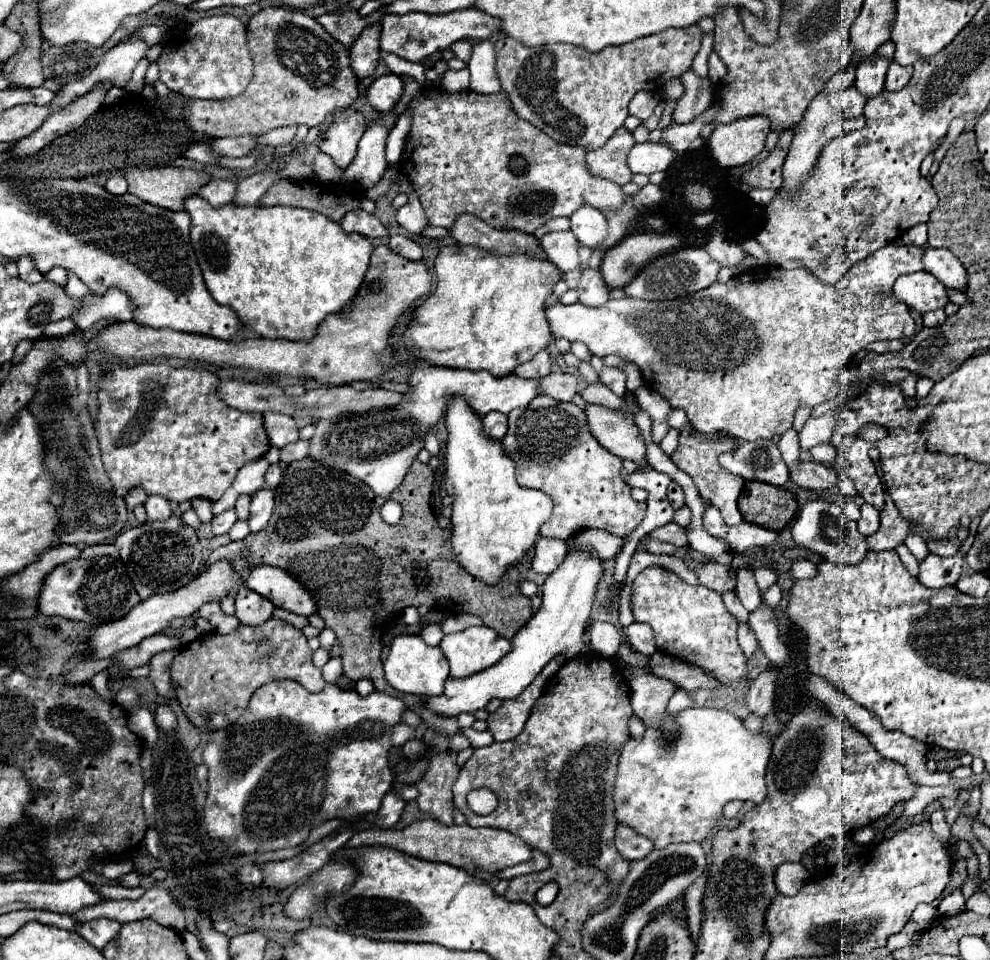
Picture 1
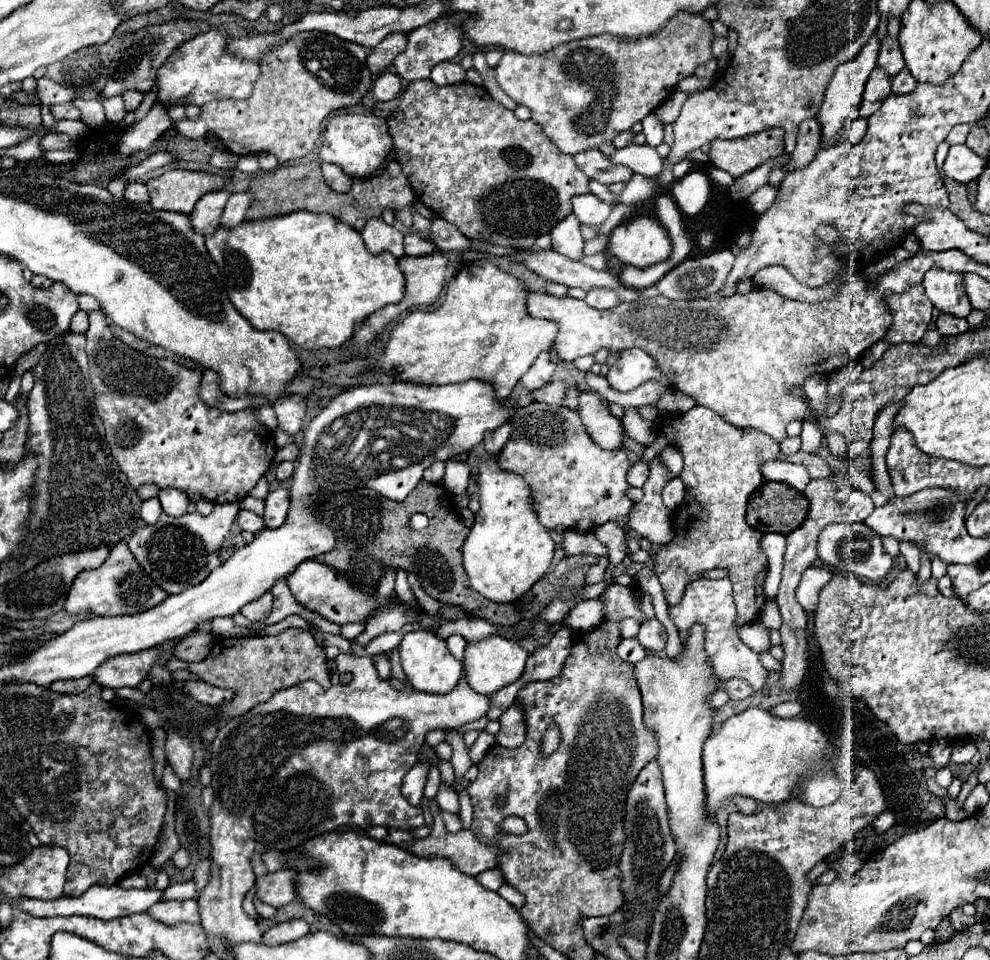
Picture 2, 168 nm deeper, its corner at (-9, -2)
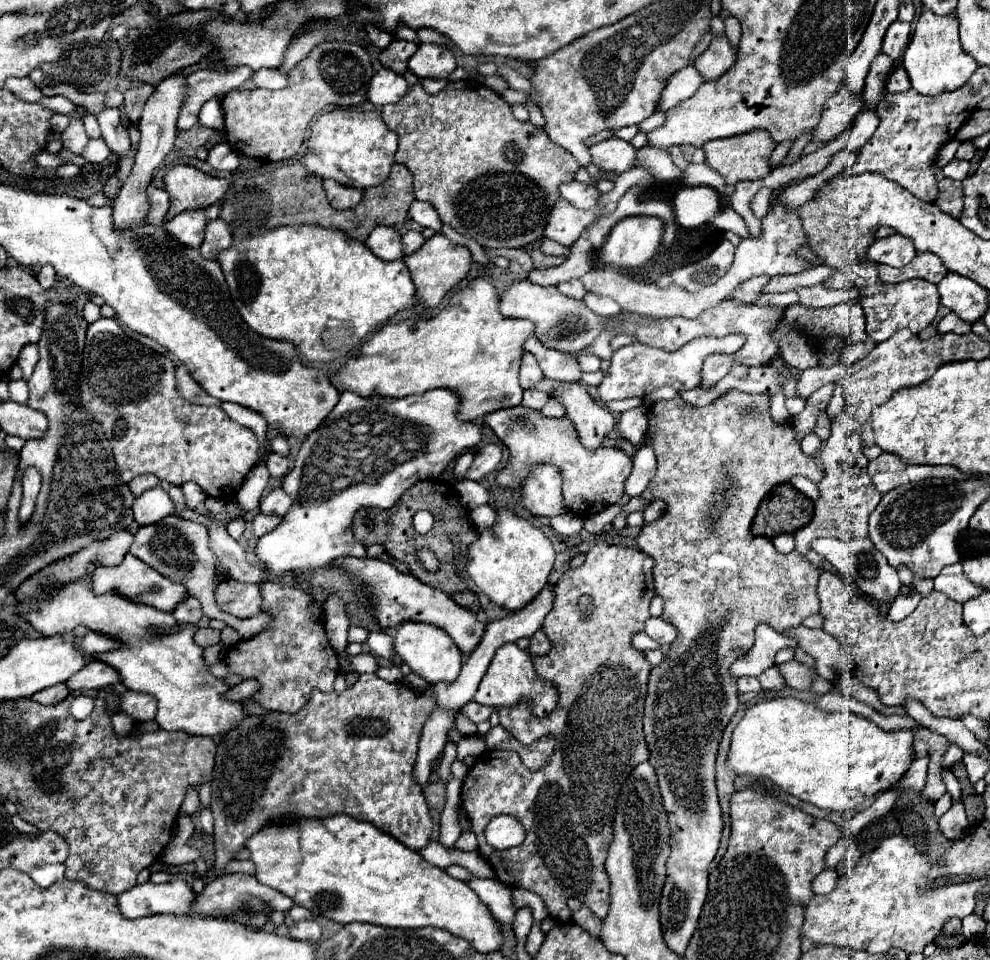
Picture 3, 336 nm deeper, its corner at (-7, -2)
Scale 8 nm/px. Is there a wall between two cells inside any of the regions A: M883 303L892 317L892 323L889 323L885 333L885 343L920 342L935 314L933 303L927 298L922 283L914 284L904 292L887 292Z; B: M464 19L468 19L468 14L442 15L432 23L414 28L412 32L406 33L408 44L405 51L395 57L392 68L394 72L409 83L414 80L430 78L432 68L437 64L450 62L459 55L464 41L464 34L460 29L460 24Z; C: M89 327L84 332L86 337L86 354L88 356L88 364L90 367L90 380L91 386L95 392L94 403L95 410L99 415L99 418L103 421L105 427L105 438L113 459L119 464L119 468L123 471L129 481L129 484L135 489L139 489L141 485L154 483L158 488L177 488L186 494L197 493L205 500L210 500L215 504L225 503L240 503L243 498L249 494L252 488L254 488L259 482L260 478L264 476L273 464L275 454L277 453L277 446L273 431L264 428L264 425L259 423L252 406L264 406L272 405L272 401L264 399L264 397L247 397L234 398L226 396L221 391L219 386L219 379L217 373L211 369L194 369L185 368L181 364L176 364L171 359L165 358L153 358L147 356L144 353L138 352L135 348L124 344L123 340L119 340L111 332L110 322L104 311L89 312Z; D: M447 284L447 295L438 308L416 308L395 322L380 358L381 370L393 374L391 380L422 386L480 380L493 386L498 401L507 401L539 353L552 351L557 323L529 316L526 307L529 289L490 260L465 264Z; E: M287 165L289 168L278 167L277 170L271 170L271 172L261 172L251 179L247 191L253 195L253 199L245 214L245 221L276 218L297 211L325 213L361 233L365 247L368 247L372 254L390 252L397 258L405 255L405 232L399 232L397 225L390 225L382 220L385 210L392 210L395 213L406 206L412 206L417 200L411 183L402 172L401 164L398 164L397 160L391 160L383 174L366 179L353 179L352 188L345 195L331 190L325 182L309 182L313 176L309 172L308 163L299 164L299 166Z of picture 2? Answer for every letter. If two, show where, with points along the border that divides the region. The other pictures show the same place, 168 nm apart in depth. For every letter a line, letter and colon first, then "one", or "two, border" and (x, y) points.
A: one
B: one
C: two, border (202, 369), (197, 394), (208, 405), (224, 411), (251, 407)
D: one
E: two, border (381, 218), (371, 218), (362, 227), (361, 232)

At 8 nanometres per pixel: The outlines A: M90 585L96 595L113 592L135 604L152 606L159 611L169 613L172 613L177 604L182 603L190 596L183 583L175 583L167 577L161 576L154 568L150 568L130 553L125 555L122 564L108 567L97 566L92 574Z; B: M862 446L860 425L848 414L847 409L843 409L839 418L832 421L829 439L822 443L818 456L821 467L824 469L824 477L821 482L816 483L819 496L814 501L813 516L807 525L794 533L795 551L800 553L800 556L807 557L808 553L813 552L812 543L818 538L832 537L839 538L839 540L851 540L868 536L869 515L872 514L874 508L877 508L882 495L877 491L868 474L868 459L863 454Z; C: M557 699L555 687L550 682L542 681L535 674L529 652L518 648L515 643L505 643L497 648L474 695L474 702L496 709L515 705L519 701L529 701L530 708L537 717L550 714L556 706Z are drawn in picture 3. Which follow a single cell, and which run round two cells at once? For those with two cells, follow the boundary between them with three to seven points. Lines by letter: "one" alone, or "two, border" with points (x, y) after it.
A: one
B: one
C: one

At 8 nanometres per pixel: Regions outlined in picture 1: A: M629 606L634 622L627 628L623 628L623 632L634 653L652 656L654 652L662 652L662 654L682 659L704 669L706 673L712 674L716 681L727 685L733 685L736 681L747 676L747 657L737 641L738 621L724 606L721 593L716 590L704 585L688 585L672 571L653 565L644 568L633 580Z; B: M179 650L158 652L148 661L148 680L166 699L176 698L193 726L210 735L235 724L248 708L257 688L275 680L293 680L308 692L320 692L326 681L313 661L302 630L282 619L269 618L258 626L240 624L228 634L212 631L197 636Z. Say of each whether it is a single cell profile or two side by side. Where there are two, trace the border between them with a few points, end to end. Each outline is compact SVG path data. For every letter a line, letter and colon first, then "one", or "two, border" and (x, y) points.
A: two, border (634, 622), (645, 622), (649, 626), (652, 630), (657, 650)
B: two, border (178, 650), (171, 659), (169, 670), (175, 697)

